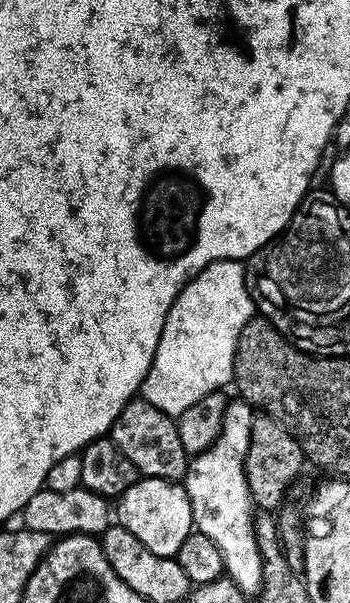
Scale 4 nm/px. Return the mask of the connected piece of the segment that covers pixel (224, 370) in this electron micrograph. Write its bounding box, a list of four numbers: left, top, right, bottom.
[142,260,257,419]

